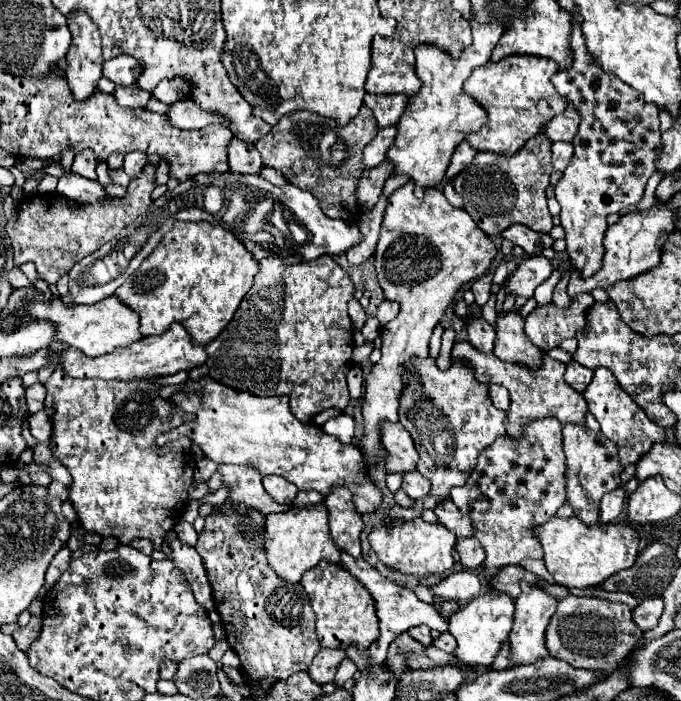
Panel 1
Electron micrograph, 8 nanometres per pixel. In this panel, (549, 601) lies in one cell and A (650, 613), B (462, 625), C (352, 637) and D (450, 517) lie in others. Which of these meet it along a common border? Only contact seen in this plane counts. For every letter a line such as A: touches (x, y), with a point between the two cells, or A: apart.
A: apart
B: touches (513, 619)
C: apart
D: apart

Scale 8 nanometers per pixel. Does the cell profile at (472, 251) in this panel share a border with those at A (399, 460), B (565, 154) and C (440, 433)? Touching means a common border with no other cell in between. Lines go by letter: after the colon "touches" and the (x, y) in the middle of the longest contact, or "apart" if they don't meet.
A: touches (379, 436)
B: apart
C: touches (403, 383)

